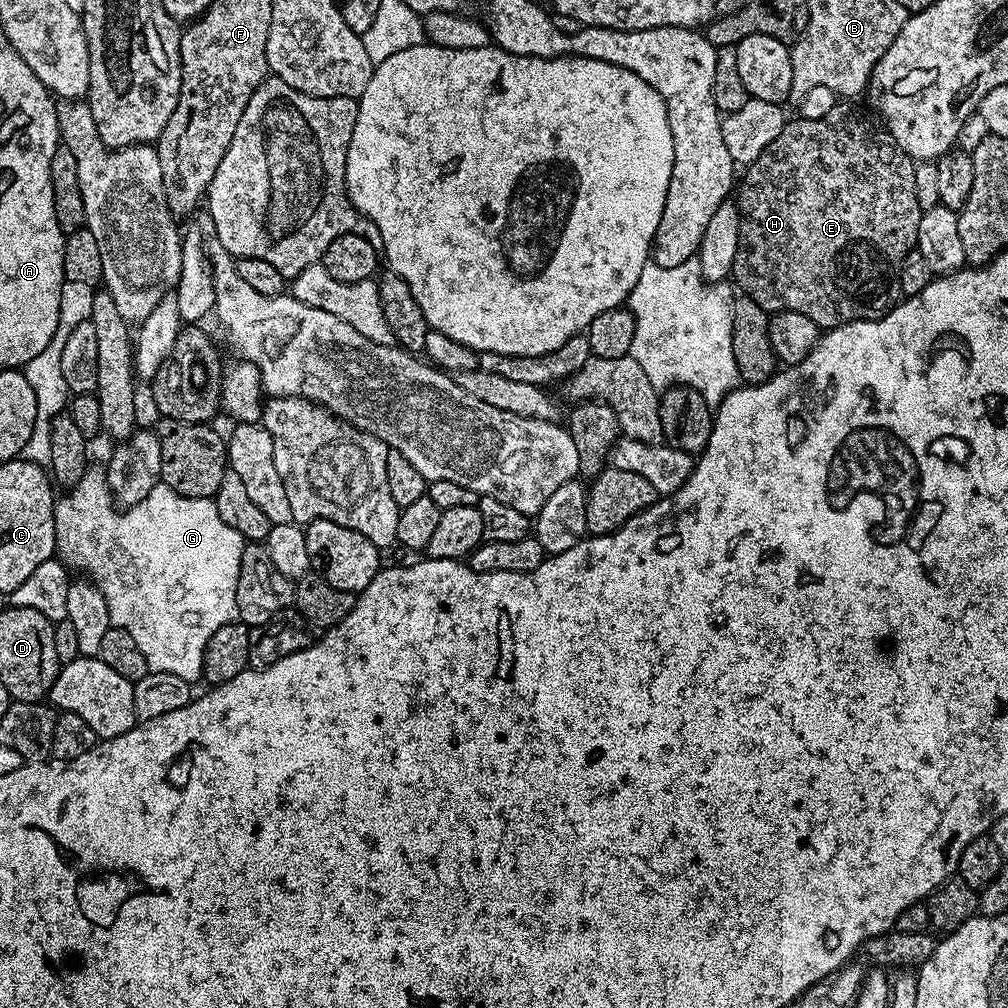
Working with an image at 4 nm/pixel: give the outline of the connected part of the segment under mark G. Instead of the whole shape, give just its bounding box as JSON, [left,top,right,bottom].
[53,474,246,682]

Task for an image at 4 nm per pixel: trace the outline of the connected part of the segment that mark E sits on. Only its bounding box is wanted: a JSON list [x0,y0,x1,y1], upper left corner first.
[731,119,922,330]

